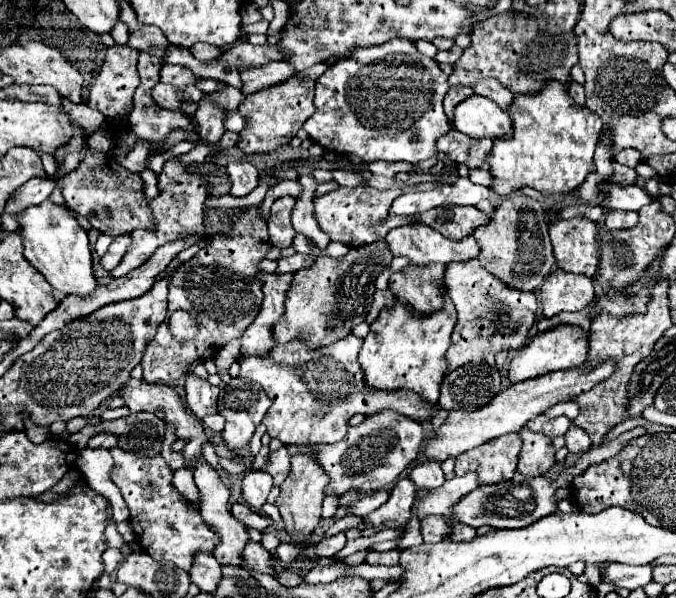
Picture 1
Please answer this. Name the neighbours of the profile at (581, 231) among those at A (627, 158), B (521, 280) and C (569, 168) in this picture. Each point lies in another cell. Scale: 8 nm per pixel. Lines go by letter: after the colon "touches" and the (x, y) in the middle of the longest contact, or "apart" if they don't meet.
A: apart
B: touches (551, 242)
C: apart

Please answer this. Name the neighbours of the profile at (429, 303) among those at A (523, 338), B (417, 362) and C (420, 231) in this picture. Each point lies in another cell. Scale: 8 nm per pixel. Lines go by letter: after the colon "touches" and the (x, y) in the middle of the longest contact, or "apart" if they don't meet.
A: touches (444, 274)
B: touches (433, 310)
C: touches (428, 263)

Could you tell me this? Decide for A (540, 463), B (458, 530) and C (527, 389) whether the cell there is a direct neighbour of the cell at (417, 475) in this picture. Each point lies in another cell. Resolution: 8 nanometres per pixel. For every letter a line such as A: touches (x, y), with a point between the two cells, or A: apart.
A: apart
B: apart
C: touches (429, 459)

